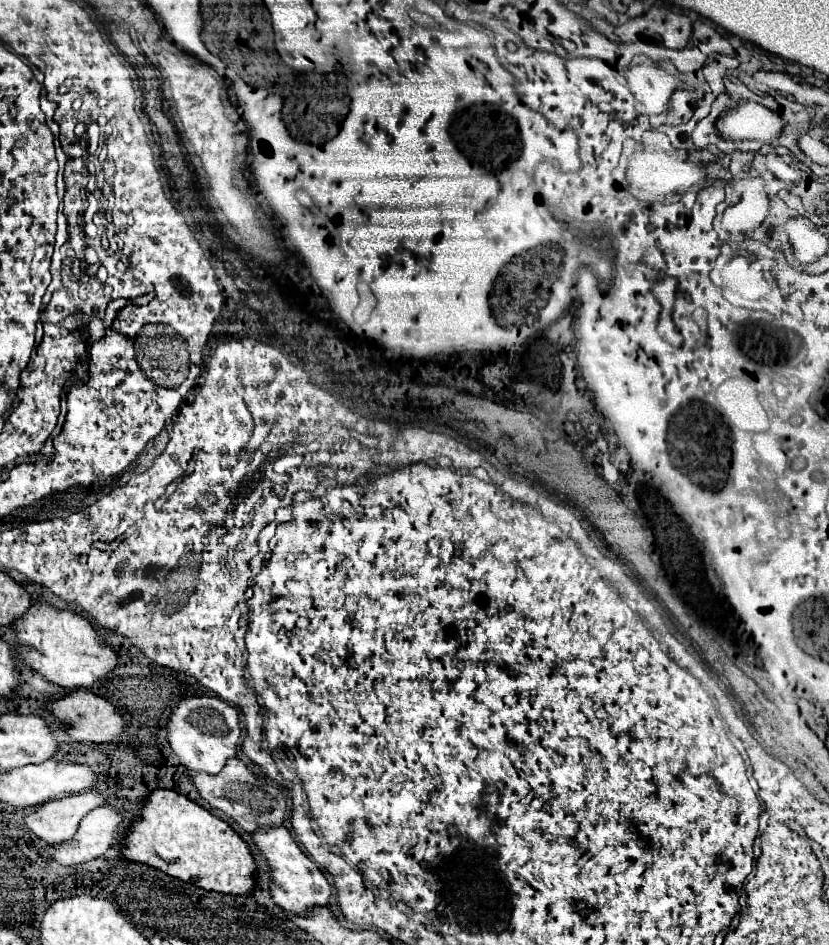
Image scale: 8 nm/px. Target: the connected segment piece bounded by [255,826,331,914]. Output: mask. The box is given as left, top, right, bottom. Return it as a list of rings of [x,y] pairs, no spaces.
[[[279,826],[279,828],[265,828],[255,832],[255,842],[259,850],[265,854],[269,860],[271,868],[271,894],[275,904],[283,906],[285,912],[291,914],[303,914],[303,910],[311,910],[311,906],[327,906],[331,898],[331,884],[327,882],[325,874],[319,870],[319,866],[309,860],[301,848],[295,844],[289,828]]]

